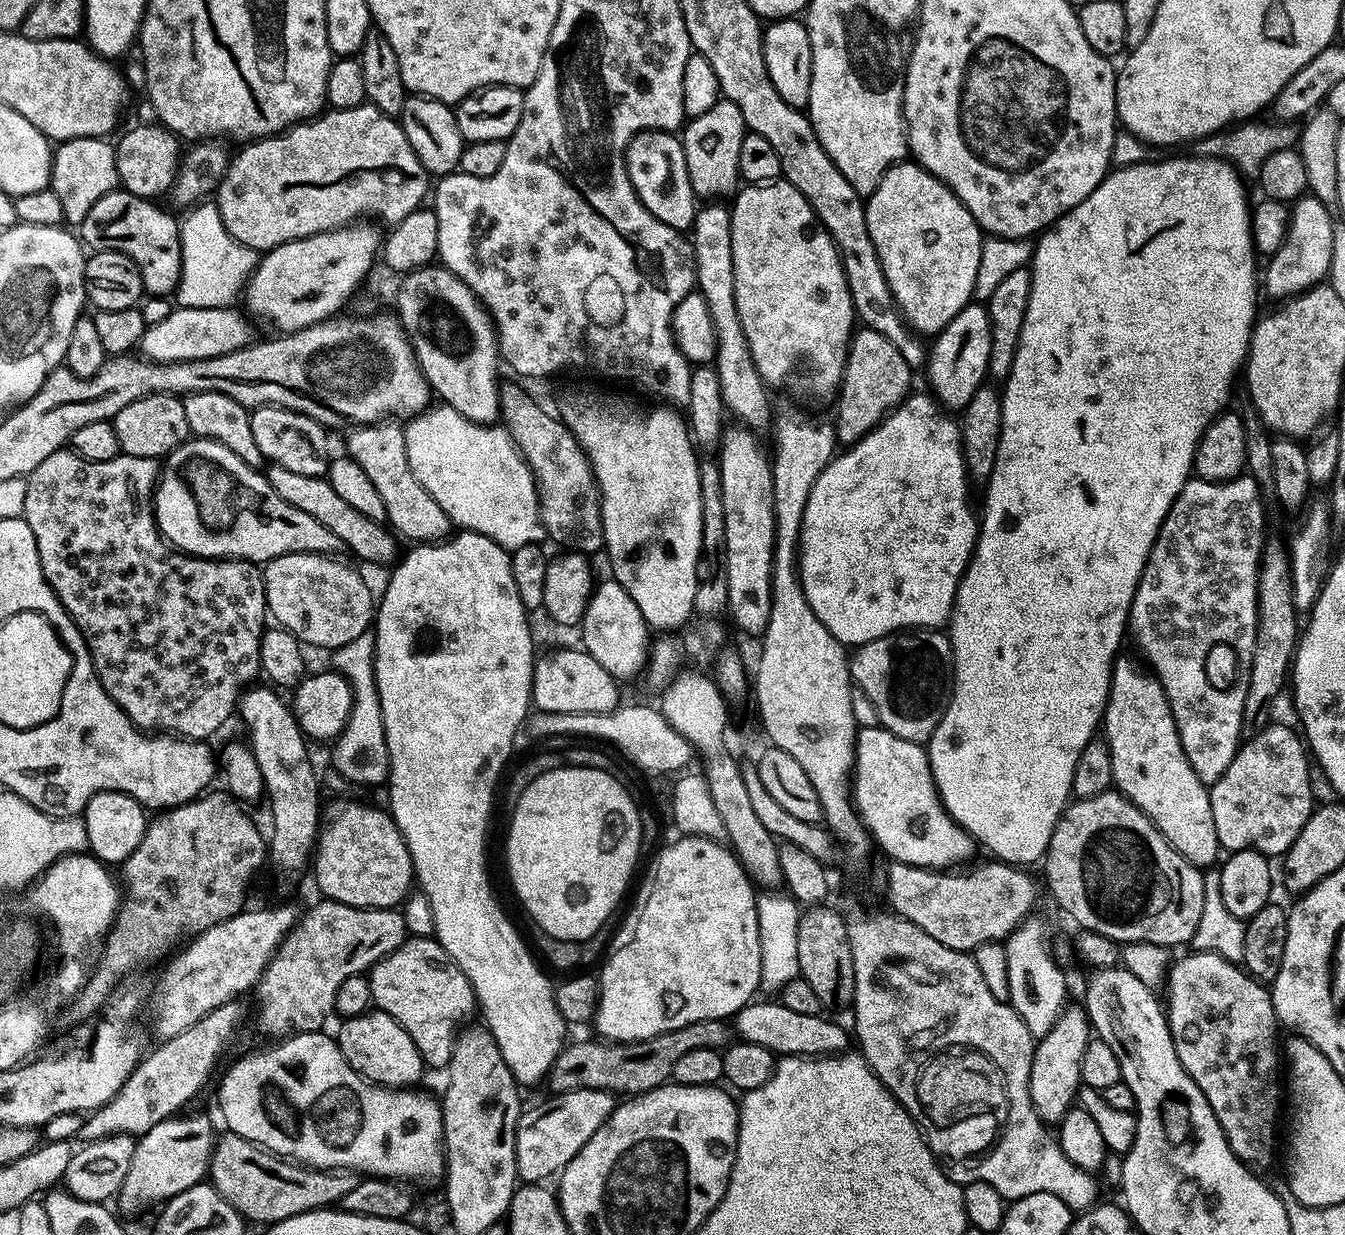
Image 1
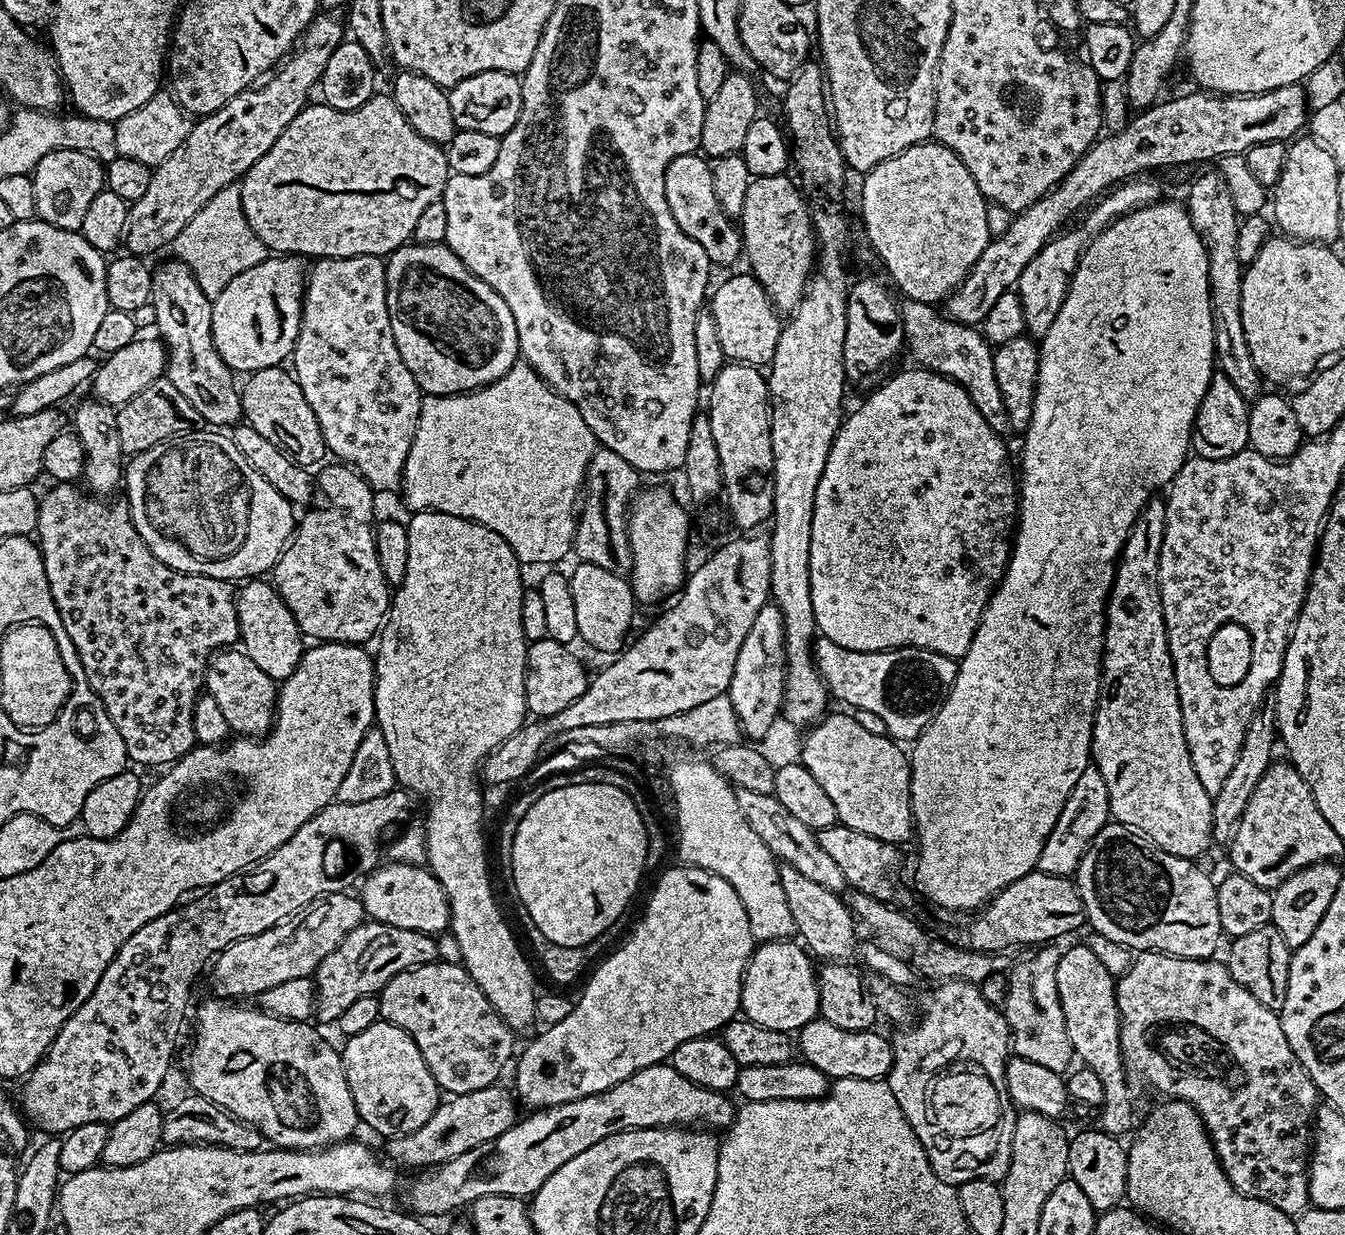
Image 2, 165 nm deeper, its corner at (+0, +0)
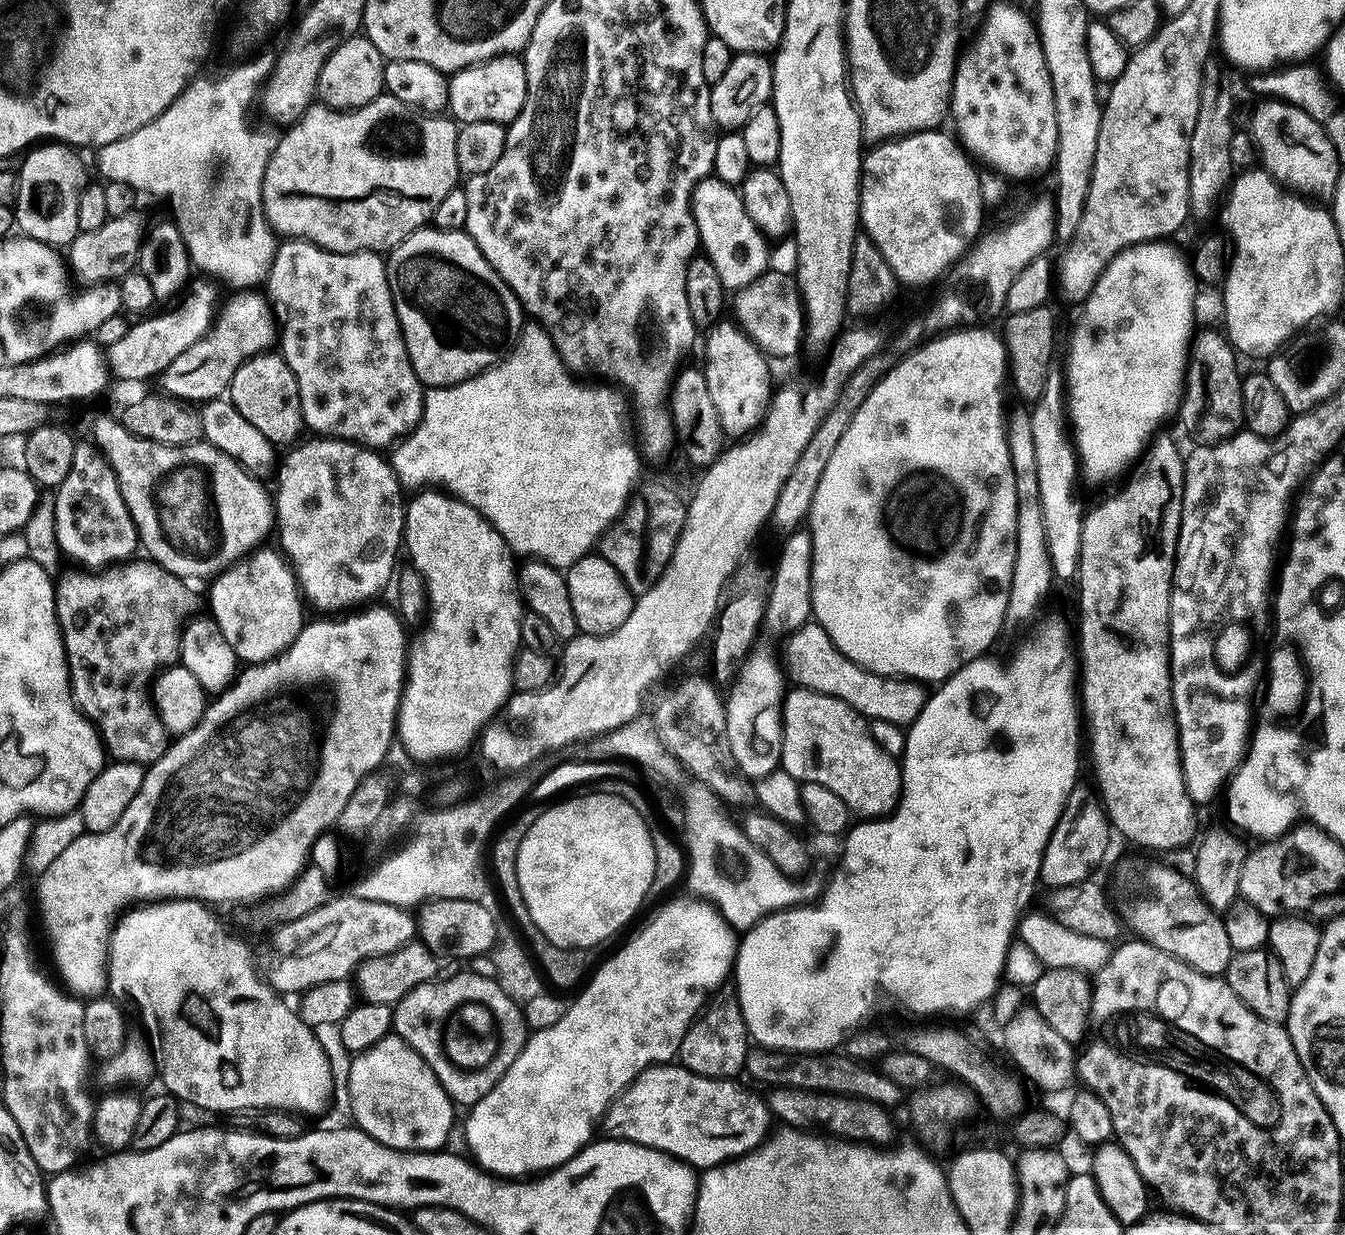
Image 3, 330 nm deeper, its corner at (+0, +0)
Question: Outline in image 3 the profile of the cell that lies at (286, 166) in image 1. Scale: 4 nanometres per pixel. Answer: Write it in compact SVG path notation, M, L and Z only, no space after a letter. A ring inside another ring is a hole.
M382 94L374 98L366 106L351 110L337 110L329 108L327 104L313 103L311 108L304 111L303 116L291 125L288 133L279 137L276 152L268 164L264 178L264 217L272 226L272 231L284 238L299 238L309 240L320 248L331 252L374 252L387 253L396 248L410 234L425 227L435 217L438 202L450 194L450 190L457 187L460 167L456 153L457 125L444 114L425 114L414 108L407 108L398 98Z

